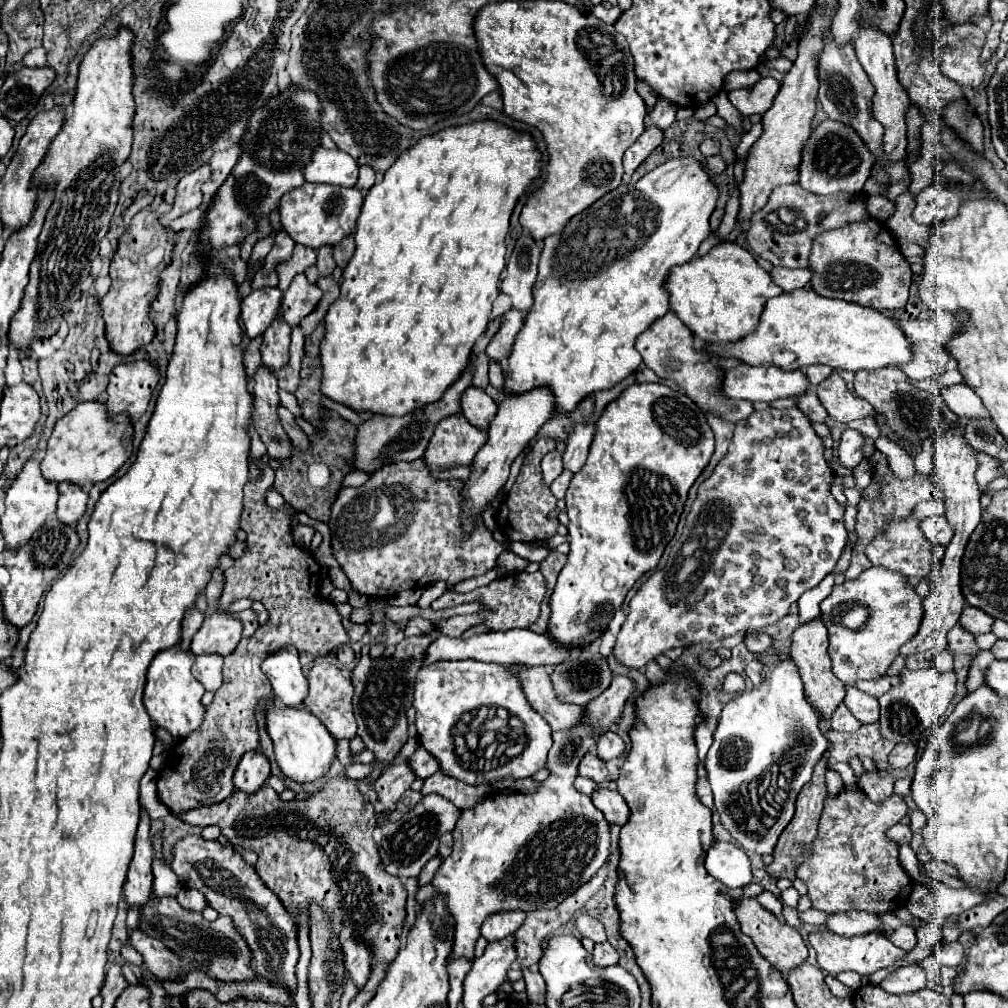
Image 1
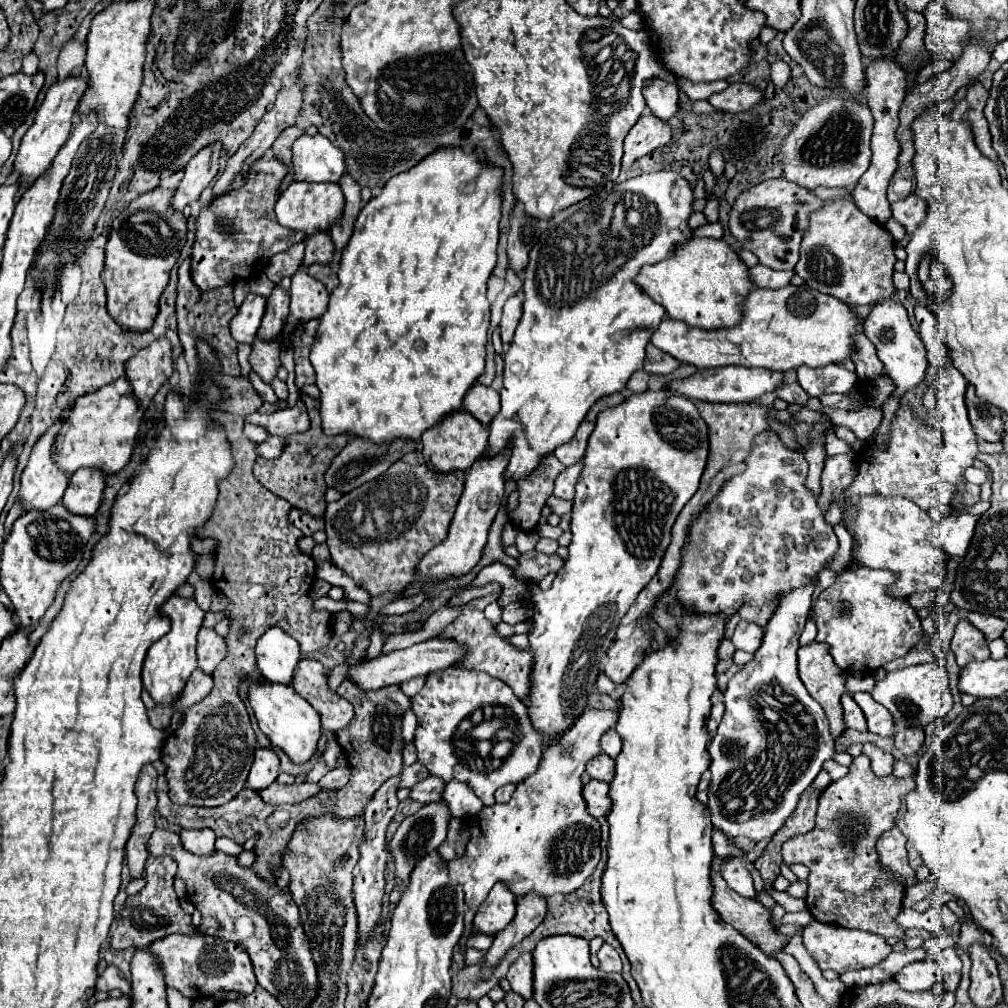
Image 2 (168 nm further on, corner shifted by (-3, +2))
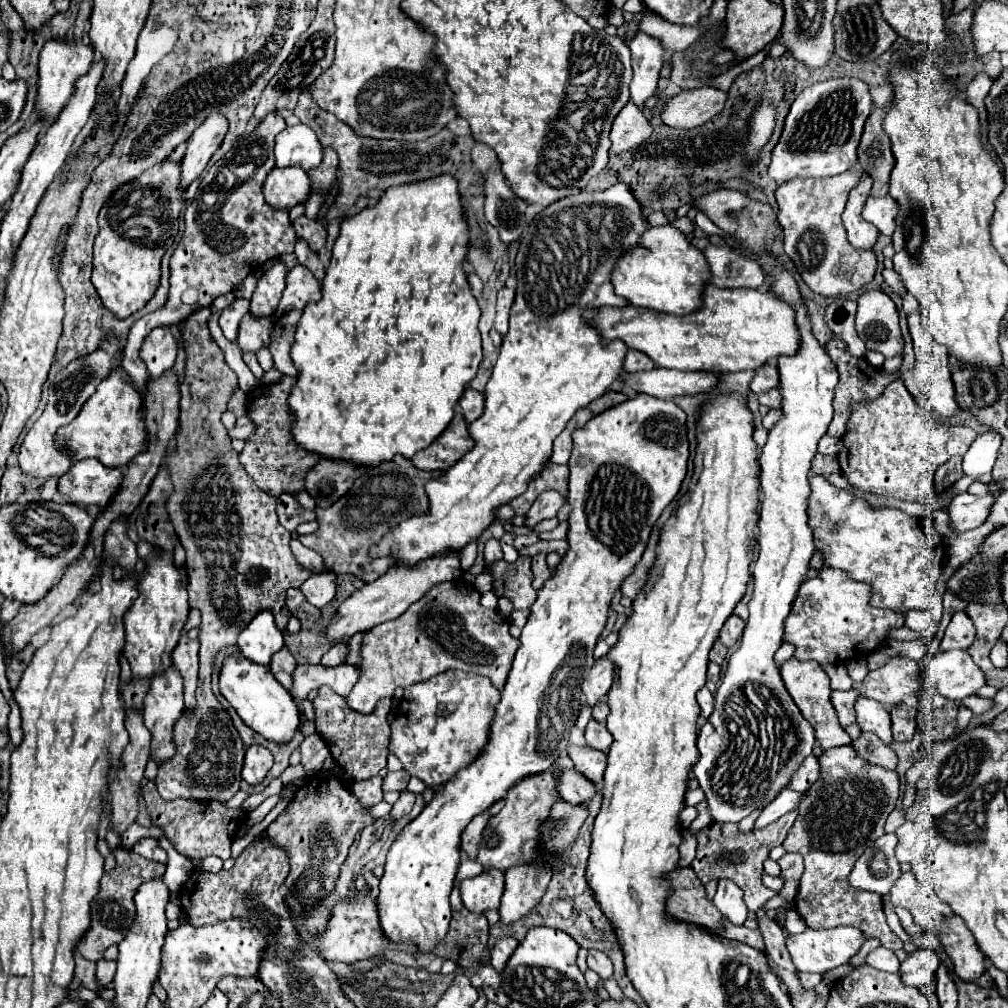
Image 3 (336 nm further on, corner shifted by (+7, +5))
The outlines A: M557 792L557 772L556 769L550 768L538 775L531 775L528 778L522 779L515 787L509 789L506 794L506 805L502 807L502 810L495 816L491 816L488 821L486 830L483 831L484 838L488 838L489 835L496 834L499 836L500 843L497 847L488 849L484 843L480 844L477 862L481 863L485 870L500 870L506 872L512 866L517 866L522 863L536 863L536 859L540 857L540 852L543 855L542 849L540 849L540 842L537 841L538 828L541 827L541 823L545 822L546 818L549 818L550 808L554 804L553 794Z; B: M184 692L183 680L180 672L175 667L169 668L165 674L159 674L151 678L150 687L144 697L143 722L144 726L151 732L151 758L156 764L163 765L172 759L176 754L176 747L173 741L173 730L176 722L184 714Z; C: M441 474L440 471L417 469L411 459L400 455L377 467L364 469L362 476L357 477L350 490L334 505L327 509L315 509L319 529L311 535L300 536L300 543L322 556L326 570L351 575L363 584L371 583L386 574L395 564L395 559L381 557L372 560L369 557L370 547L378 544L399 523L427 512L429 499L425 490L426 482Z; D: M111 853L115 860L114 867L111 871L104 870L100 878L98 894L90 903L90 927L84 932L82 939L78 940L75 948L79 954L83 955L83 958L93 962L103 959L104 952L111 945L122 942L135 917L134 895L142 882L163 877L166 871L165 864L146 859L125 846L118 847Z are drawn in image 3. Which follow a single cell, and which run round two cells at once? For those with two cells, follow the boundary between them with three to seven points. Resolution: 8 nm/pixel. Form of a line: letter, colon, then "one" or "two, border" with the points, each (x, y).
A: one
B: one
C: one
D: one

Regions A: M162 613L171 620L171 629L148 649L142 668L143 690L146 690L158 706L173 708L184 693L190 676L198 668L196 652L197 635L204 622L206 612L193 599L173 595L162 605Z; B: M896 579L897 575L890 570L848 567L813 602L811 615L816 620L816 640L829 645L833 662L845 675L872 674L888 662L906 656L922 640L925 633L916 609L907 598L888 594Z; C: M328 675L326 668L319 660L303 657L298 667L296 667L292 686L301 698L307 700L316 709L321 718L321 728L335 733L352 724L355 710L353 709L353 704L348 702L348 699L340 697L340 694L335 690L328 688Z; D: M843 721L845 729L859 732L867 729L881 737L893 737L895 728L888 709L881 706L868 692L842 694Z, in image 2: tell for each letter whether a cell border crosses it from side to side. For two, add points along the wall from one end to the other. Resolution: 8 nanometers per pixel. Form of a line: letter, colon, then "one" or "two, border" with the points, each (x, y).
A: one
B: one
C: one
D: two, border (851, 694), (851, 697), (863, 713), (867, 728)

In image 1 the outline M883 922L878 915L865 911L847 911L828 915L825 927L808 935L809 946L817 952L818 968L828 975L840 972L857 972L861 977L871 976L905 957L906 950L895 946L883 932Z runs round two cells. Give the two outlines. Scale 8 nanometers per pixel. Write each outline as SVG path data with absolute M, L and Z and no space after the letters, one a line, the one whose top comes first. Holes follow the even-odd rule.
M847 911L828 915L825 927L833 934L847 938L884 930L879 916L865 911Z
M823 927L821 930L809 933L808 937L809 946L817 952L818 968L825 975L836 975L840 972L850 971L857 972L861 977L871 976L877 970L892 966L908 953L891 943L885 932L880 931L847 938L833 934L828 928Z

